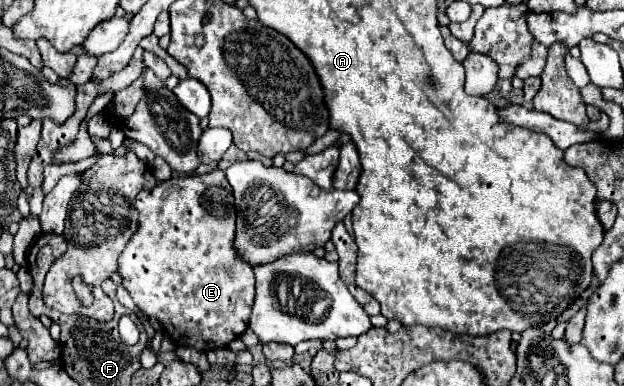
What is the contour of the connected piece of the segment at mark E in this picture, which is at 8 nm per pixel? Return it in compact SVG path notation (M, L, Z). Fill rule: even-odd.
M212 170L202 176L180 176L158 182L150 192L142 190L136 196L140 224L130 244L118 258L118 274L136 306L148 316L156 316L178 346L192 346L200 352L228 346L248 328L250 308L254 304L254 272L242 262L232 248L234 240L234 196L222 170Z

